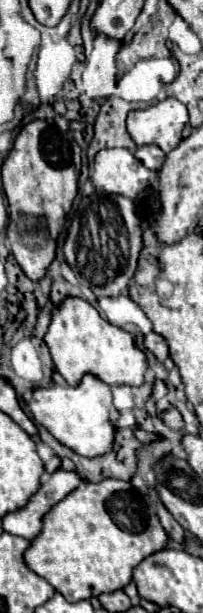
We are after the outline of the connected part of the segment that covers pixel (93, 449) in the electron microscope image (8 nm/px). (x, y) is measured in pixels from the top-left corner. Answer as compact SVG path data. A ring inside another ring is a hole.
M84 375L78 387L54 385L50 389L34 389L32 399L28 401L28 409L32 411L36 423L46 427L56 441L70 447L74 453L92 459L112 451L120 413L112 403L110 387L102 383L98 377Z

